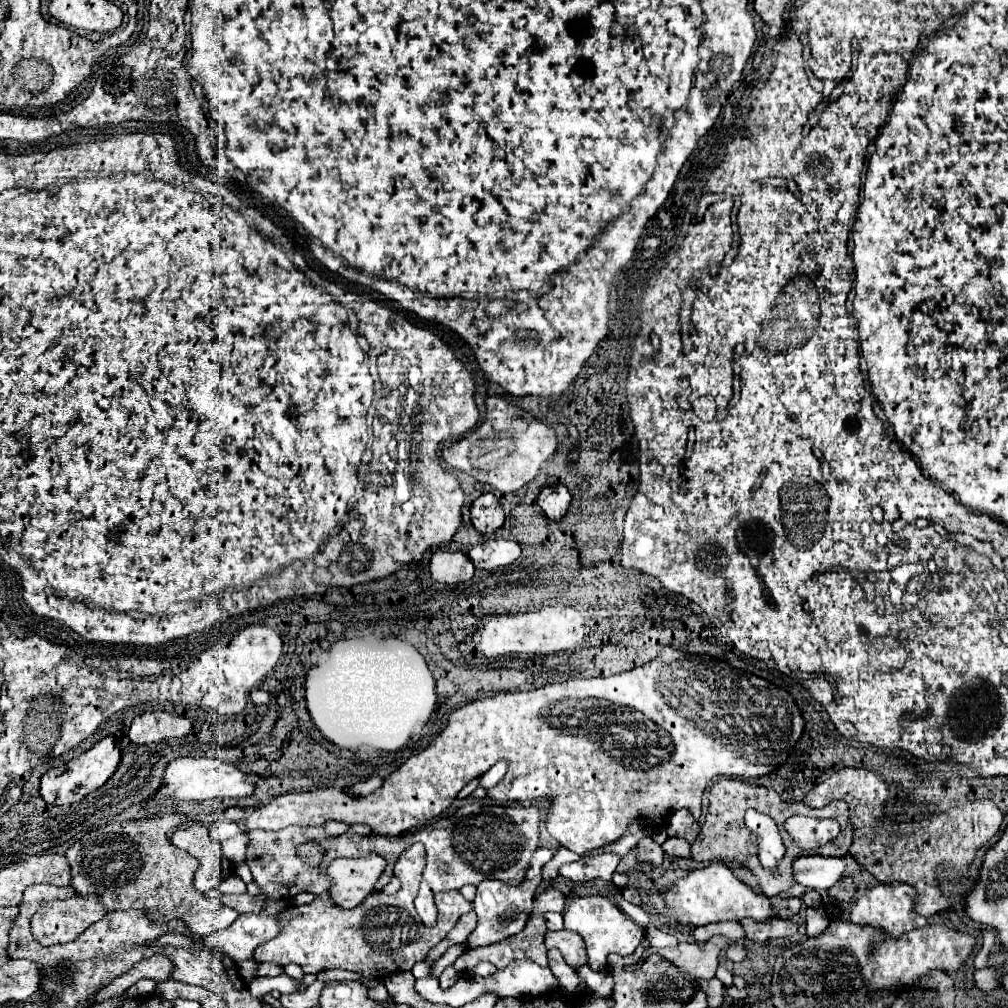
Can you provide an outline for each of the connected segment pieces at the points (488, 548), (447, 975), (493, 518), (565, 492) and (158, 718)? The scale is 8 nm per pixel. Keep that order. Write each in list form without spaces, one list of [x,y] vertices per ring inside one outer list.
[[[503,538],[477,544],[469,552],[469,560],[475,564],[475,568],[481,568],[481,570],[493,570],[499,566],[513,564],[519,556],[521,556],[519,544]]]
[[[449,966],[438,978],[439,985],[441,988],[443,988],[443,990],[447,990],[447,988],[450,988],[452,985],[454,985],[459,978],[460,974],[452,966]]]
[[[491,492],[481,494],[471,506],[471,522],[481,534],[493,534],[505,522],[505,512],[499,498]]]
[[[553,484],[553,486],[543,486],[539,494],[539,506],[551,520],[561,520],[571,504],[573,496],[567,486],[563,484]]]
[[[143,712],[129,728],[129,740],[133,744],[153,744],[169,738],[183,738],[191,732],[189,718],[171,712]]]

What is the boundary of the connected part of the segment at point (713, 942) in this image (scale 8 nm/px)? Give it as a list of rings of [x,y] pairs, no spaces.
[[[713,936],[707,942],[707,948],[699,948],[697,944],[677,944],[675,948],[651,948],[645,952],[647,954],[661,954],[667,960],[671,960],[675,966],[679,966],[679,970],[693,974],[695,978],[705,978],[711,980],[715,977],[717,970],[717,956],[719,950],[727,948],[729,940],[725,936]]]

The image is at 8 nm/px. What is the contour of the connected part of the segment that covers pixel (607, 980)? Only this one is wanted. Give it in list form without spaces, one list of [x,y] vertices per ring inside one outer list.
[[[583,964],[581,968],[577,968],[577,974],[587,982],[591,996],[605,996],[605,998],[611,996],[613,976],[609,972],[593,972],[589,966]]]

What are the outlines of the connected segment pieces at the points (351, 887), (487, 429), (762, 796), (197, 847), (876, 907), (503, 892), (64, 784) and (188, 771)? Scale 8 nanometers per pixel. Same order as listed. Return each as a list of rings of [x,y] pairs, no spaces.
[[[369,854],[355,860],[333,860],[325,874],[329,878],[329,896],[339,908],[355,908],[365,896],[375,890],[379,876],[385,870],[385,858]]]
[[[493,396],[485,402],[485,406],[485,420],[469,436],[455,442],[451,448],[445,448],[443,458],[449,466],[459,468],[475,476],[479,482],[491,484],[493,488],[509,494],[523,488],[537,476],[541,464],[555,454],[559,438],[553,428],[547,428],[545,420],[535,418],[533,414],[505,402],[503,398]]]
[[[723,778],[723,780],[717,780],[717,782],[711,786],[711,790],[709,790],[709,810],[707,810],[705,820],[703,820],[703,824],[701,824],[701,834],[697,836],[697,840],[695,840],[693,846],[691,846],[691,852],[693,852],[691,858],[695,858],[697,862],[737,862],[737,864],[745,864],[745,866],[749,866],[749,868],[753,870],[753,874],[759,878],[761,890],[763,890],[767,896],[771,896],[771,898],[777,898],[779,892],[789,890],[795,882],[793,882],[793,876],[791,876],[791,874],[787,874],[787,876],[783,876],[783,878],[781,878],[779,874],[777,874],[777,876],[773,874],[773,876],[767,878],[765,870],[761,868],[761,864],[759,864],[759,860],[757,860],[757,848],[755,848],[753,838],[745,838],[743,814],[745,814],[747,808],[755,808],[755,810],[759,810],[759,812],[765,812],[765,814],[769,814],[769,816],[777,822],[781,834],[785,834],[783,840],[785,840],[785,846],[787,846],[787,854],[785,854],[783,860],[785,860],[787,864],[791,864],[791,866],[793,866],[793,862],[795,862],[797,858],[801,858],[801,856],[805,856],[805,854],[845,856],[847,850],[849,850],[849,846],[851,846],[851,842],[853,842],[851,822],[849,822],[849,818],[841,818],[841,834],[839,834],[835,840],[827,842],[825,846],[821,846],[821,848],[817,848],[817,850],[813,850],[813,852],[803,852],[801,848],[797,848],[797,846],[793,844],[793,838],[787,834],[787,830],[785,830],[785,826],[783,826],[789,816],[799,814],[799,804],[797,804],[797,802],[785,802],[773,788],[757,786],[757,784],[747,782],[747,780],[739,780],[739,778]]]
[[[181,826],[173,832],[171,842],[177,848],[187,850],[191,856],[199,860],[199,870],[193,878],[195,890],[205,894],[207,890],[217,888],[222,881],[221,860],[223,852],[217,842],[209,838],[209,830],[205,826]]]
[[[899,882],[877,884],[877,886],[867,888],[865,892],[857,894],[857,898],[851,904],[849,920],[853,924],[871,924],[871,926],[887,930],[887,934],[901,936],[903,932],[909,932],[909,930],[915,930],[915,928],[923,928],[927,924],[927,918],[913,910],[915,896],[917,896],[917,892],[909,884],[899,884]]]
[[[541,846],[533,858],[531,858],[531,866],[527,870],[527,876],[525,880],[519,884],[519,886],[507,886],[499,880],[485,880],[477,886],[477,896],[473,900],[473,910],[477,912],[477,918],[479,918],[479,924],[477,928],[473,930],[473,934],[465,940],[465,944],[469,948],[477,948],[477,946],[489,946],[489,944],[495,944],[499,940],[505,940],[517,932],[523,930],[525,922],[527,922],[527,916],[531,914],[533,910],[533,894],[537,890],[537,886],[541,884],[541,870],[543,866],[553,858],[555,850],[553,848],[547,848],[547,846]]]
[[[107,736],[107,738],[99,740],[91,750],[87,750],[81,756],[67,762],[65,766],[51,768],[49,772],[45,772],[41,776],[41,796],[43,796],[43,800],[49,802],[49,804],[73,804],[73,802],[85,798],[89,792],[103,786],[113,776],[113,772],[119,764],[119,754],[121,754],[119,742],[113,736]]]
[[[177,758],[167,764],[163,774],[163,784],[175,788],[173,798],[193,800],[193,802],[203,802],[213,798],[241,798],[253,792],[253,782],[247,780],[247,776],[239,768],[215,758]]]

